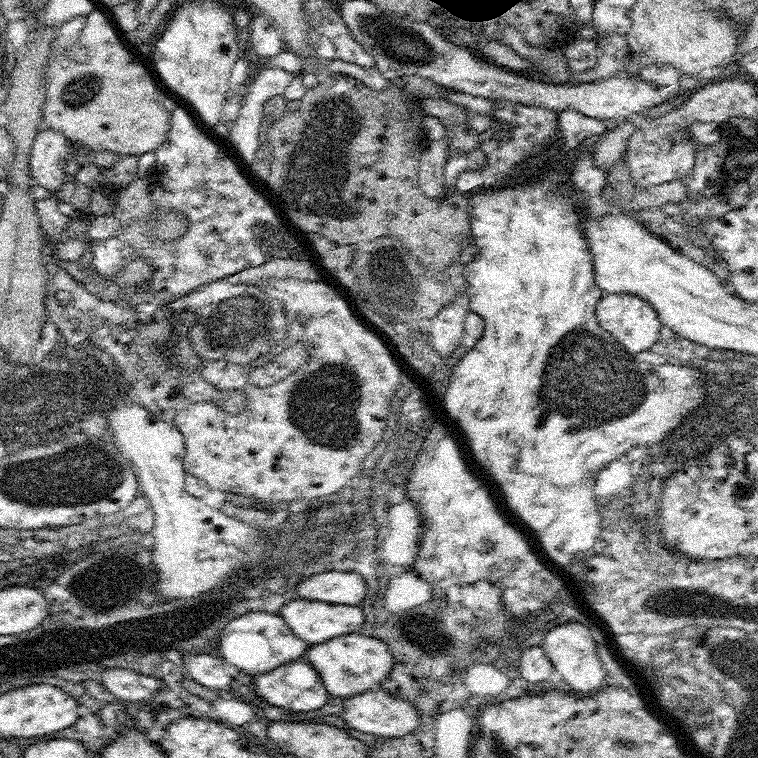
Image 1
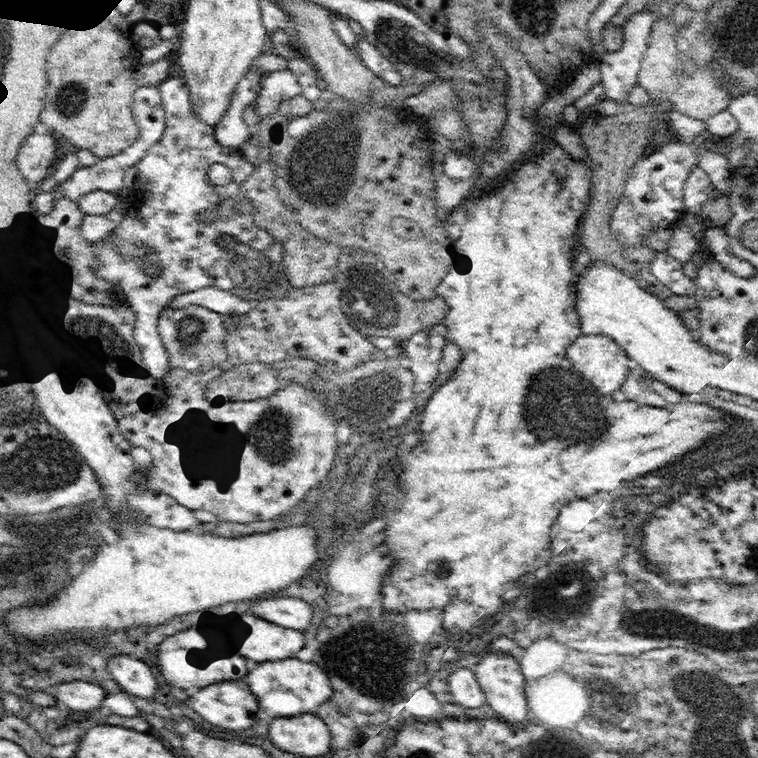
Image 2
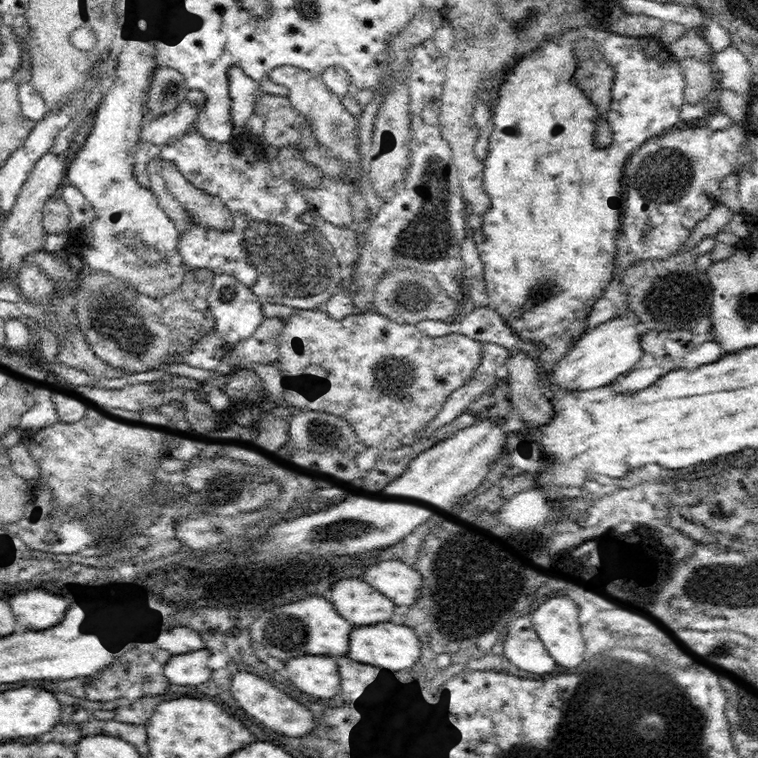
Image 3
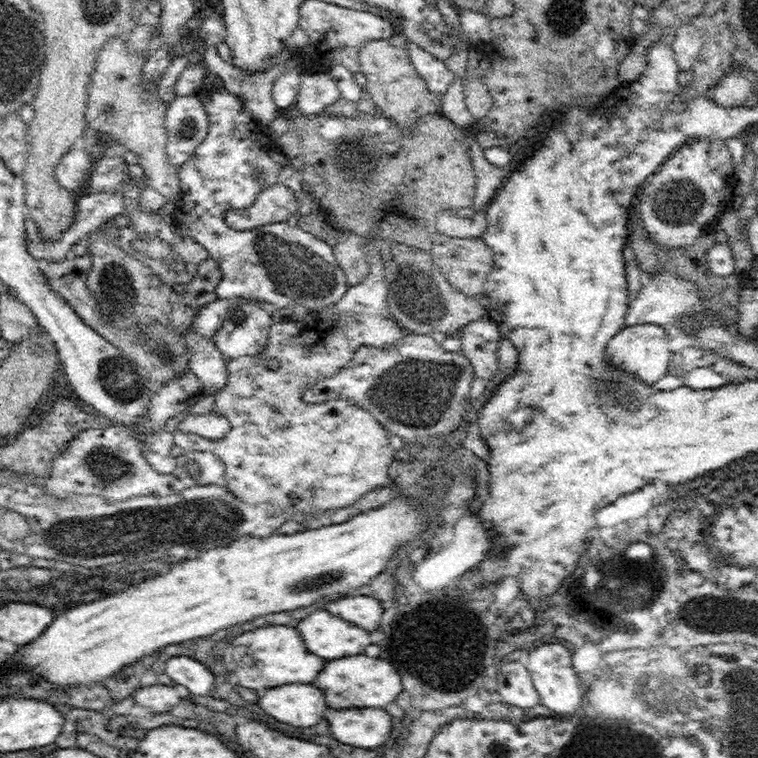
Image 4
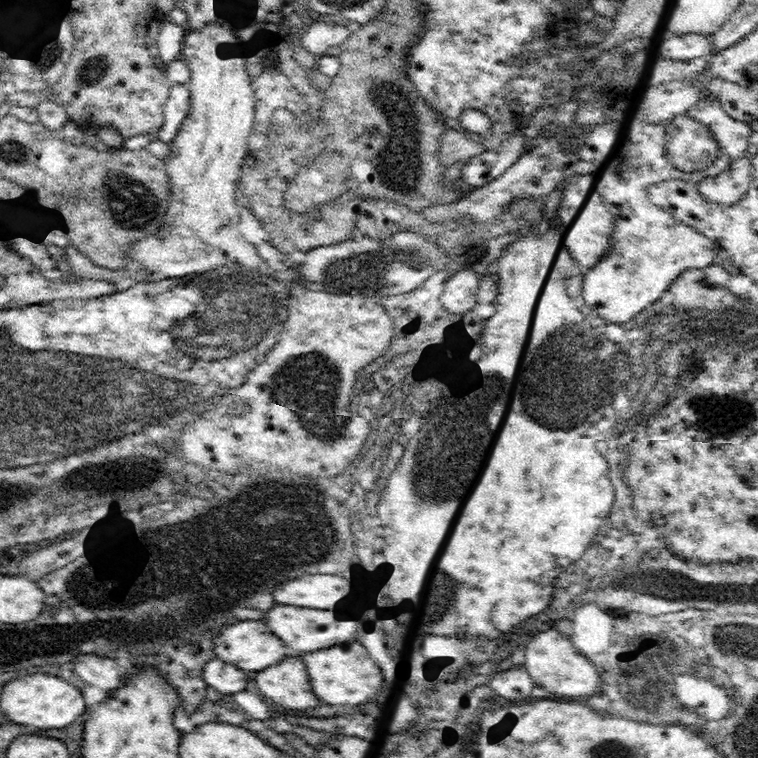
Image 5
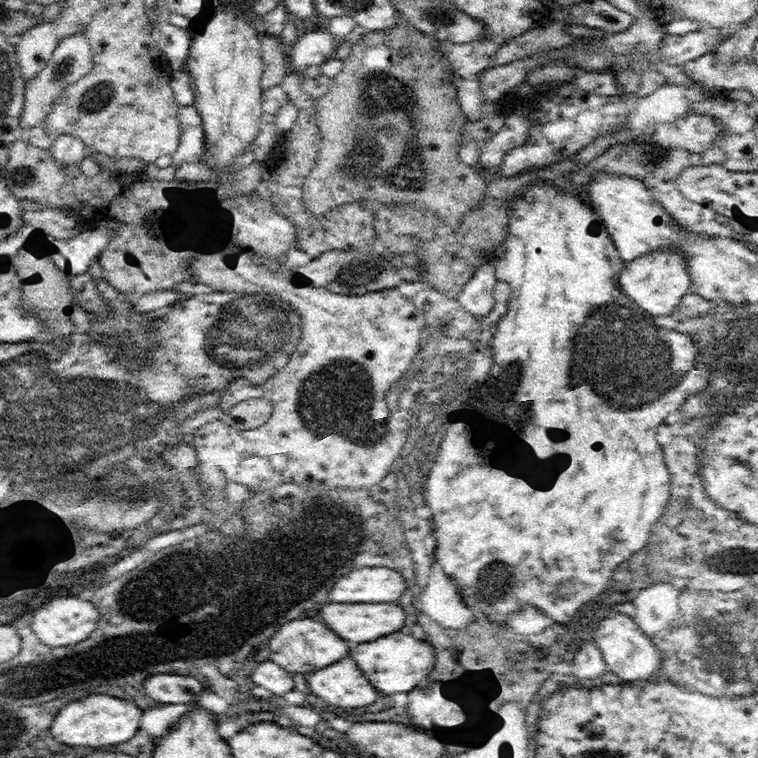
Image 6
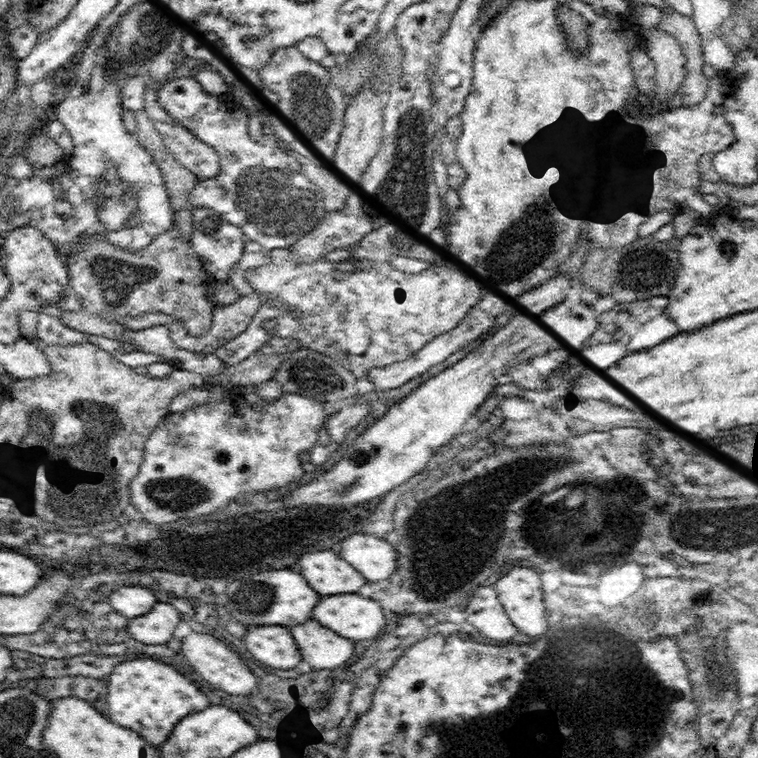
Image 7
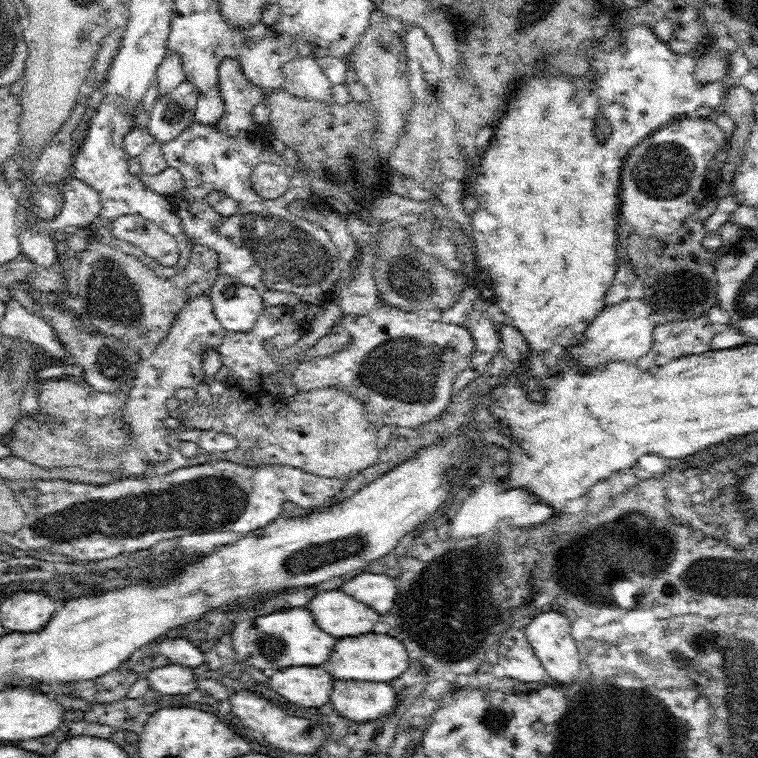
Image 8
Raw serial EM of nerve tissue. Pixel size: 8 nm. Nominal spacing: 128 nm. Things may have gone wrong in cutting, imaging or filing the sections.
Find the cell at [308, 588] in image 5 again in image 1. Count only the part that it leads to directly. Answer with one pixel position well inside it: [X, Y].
[338, 586]

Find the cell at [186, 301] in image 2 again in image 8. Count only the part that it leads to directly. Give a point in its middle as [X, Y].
[177, 364]

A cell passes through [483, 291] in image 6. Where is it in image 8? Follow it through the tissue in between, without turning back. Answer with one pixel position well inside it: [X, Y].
[487, 342]

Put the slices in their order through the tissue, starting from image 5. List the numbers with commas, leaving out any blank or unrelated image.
5, 6, 1, 2, 4, 8, 3, 7

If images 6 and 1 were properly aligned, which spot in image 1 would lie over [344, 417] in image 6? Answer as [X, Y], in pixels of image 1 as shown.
[328, 412]

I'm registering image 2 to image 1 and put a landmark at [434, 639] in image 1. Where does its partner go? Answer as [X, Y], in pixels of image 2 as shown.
[361, 670]

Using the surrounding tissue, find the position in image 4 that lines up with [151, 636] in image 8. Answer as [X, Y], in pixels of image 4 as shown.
[152, 653]

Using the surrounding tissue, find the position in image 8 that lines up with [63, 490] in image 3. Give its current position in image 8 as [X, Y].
[60, 497]

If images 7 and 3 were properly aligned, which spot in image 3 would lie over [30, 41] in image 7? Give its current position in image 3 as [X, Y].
[45, 103]

